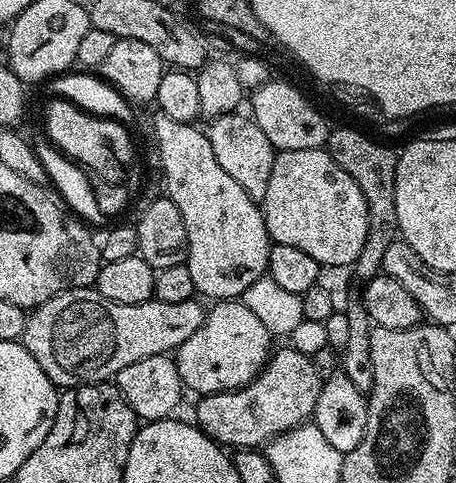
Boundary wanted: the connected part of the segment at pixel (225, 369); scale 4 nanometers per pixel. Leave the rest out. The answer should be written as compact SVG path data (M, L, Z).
M223 299L208 308L203 325L183 341L175 352L182 384L198 396L214 395L220 391L238 391L256 377L271 354L271 336L255 313L237 299Z

